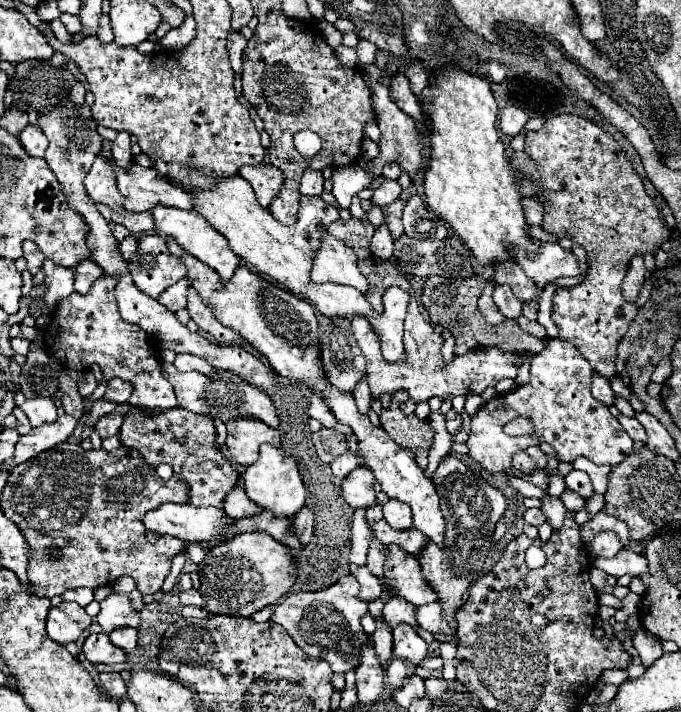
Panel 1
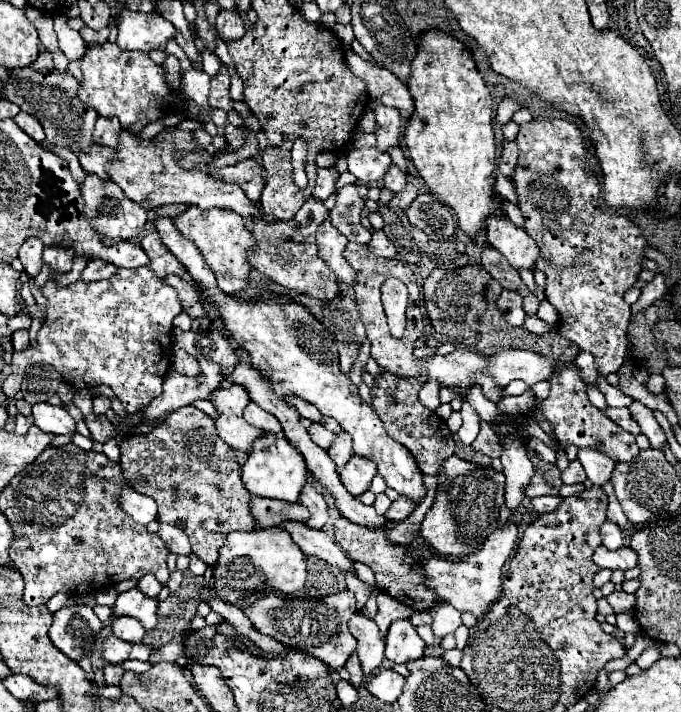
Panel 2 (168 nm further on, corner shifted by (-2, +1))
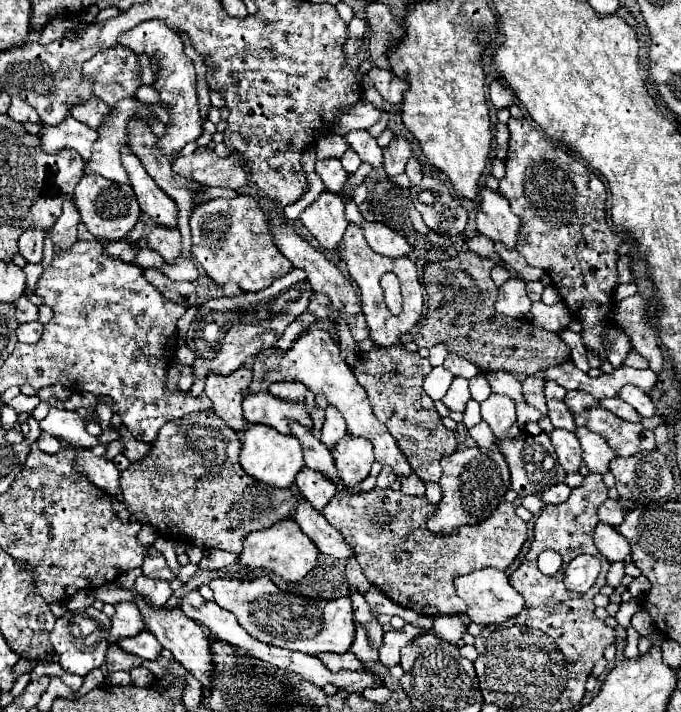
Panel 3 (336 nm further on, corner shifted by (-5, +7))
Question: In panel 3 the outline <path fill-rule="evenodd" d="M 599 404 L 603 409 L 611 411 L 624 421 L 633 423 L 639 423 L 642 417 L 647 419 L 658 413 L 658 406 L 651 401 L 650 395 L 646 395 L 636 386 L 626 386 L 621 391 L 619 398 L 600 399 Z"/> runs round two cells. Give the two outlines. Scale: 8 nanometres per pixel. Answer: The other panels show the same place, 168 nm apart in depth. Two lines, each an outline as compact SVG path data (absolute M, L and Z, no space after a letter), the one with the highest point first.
M626 386L619 395L620 399L623 399L629 405L632 405L636 409L637 413L642 417L651 418L658 413L658 406L651 401L650 395L646 395L643 390L640 390L636 386Z
M604 398L599 400L599 404L603 407L603 409L607 409L607 411L611 411L624 419L624 421L629 421L633 423L639 423L642 421L641 415L637 413L636 409L626 403L623 399L620 398Z

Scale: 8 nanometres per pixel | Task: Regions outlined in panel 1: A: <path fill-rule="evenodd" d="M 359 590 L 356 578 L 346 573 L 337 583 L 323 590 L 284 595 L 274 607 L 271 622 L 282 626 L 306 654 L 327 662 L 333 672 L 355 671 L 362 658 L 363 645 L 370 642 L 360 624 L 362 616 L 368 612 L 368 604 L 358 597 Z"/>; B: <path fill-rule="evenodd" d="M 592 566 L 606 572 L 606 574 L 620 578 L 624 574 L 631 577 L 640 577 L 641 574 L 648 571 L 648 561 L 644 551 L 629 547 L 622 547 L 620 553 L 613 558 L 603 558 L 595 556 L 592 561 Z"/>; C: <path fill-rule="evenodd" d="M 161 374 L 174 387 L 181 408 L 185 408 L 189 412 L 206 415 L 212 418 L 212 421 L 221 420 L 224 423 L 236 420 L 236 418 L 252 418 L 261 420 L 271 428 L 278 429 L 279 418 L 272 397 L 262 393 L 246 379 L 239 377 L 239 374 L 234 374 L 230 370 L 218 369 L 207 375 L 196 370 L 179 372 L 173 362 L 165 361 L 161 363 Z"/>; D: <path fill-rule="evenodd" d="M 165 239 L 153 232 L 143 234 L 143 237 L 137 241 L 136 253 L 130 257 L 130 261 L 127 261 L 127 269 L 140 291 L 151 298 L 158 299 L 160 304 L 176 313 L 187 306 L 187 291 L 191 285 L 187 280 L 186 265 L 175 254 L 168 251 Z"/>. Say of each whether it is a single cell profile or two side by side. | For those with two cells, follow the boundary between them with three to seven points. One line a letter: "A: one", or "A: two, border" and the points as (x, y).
A: one
B: one
C: one
D: two, border (186, 277), (178, 279), (158, 298)

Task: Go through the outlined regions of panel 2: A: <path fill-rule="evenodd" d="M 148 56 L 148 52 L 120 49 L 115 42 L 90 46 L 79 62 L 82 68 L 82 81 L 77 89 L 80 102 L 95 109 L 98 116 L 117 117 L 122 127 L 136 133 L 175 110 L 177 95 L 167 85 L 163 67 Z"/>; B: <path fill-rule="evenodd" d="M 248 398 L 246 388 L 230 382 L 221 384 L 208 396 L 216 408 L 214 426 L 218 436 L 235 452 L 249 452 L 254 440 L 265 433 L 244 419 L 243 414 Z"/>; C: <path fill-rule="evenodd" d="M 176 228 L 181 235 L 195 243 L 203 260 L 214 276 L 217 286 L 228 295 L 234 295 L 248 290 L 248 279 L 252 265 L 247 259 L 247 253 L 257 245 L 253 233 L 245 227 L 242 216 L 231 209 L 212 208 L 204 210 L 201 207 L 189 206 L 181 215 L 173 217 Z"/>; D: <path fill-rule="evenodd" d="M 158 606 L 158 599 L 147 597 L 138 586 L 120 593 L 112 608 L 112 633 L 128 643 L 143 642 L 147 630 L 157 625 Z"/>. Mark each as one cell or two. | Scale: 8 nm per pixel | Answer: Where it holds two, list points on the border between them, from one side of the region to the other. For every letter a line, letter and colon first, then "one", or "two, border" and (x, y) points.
A: one
B: one
C: one
D: two, border (113, 617), (131, 616), (146, 630)

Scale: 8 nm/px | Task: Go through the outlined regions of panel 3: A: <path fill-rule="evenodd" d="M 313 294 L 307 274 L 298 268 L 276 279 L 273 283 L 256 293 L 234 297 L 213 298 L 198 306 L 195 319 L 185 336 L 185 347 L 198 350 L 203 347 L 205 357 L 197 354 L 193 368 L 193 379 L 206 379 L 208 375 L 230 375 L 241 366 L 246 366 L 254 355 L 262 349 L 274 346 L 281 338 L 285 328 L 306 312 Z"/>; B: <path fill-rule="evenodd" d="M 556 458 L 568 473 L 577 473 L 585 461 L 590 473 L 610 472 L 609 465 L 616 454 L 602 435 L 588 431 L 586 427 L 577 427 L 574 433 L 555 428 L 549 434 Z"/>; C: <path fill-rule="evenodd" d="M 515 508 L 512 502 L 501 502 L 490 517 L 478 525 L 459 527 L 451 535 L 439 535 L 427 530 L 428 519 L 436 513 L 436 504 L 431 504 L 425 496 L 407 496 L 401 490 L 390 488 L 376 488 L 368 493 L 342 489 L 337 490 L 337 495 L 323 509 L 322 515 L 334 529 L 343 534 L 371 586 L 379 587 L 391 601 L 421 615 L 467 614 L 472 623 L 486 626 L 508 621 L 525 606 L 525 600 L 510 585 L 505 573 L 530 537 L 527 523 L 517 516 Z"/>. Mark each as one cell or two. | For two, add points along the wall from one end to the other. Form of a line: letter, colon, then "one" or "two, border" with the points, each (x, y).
A: one
B: two, border (574, 433), (581, 449), (582, 460)
C: two, border (504, 570), (486, 565), (458, 575), (453, 580), (456, 594), (465, 604), (466, 613)

